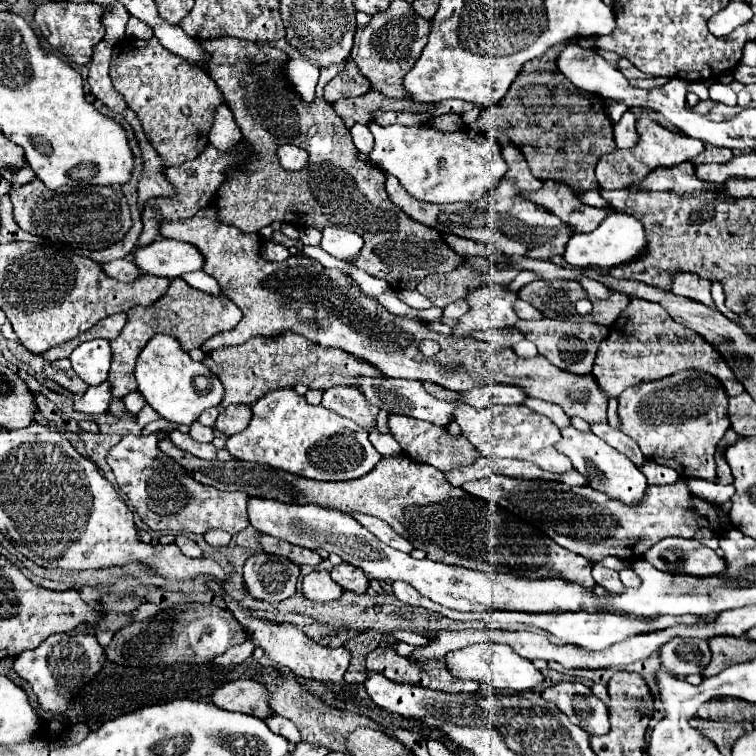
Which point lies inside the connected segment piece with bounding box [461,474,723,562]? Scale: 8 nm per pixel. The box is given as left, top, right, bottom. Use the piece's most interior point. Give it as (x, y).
(578, 518)

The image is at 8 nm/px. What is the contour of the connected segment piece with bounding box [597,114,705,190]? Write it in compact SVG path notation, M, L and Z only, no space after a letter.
M641 114L637 118L637 134L639 134L639 142L631 150L613 150L611 154L605 154L603 158L599 158L597 180L599 180L601 188L605 188L605 190L631 188L633 184L641 182L657 166L675 166L675 164L687 162L687 160L699 156L705 148L705 142L685 136L681 132L671 132L665 126L653 122L647 114Z

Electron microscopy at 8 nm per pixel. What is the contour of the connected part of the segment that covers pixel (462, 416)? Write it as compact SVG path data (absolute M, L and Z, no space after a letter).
M463 402L455 408L453 416L467 440L487 458L529 460L539 468L555 474L573 470L569 458L555 450L555 444L559 442L559 428L549 418L543 418L543 414L535 414L527 406L491 406L475 410L475 406L467 406Z

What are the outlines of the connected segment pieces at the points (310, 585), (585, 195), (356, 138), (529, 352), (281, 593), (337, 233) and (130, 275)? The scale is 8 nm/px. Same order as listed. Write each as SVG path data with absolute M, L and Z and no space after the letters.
M313 570L303 578L303 594L315 602L329 602L341 596L343 588L329 576L329 572Z
M597 188L587 190L587 192L581 192L579 196L581 196L581 200L583 200L585 204L589 204L589 206L611 206L605 198L601 198L601 194L599 194Z
M355 124L351 128L351 138L353 138L353 144L355 144L355 148L359 152L363 152L363 154L371 152L371 148L373 148L373 136L371 136L371 132L369 132L367 126Z
M523 340L523 342L515 344L513 350L515 350L521 358L533 358L533 356L537 356L537 348L535 348L535 344L533 344L531 340Z
M257 552L245 560L243 584L253 598L281 602L295 594L299 566L289 558L279 558L267 552Z
M325 226L323 228L323 238L319 244L325 252L329 252L331 256L335 256L337 260L345 262L347 266L355 268L355 256L359 254L359 250L363 248L363 238L357 236L355 232L347 232L343 228L331 228Z
M123 258L123 260L113 260L101 266L103 272L107 272L111 278L119 280L119 282L133 282L141 272L139 268L133 264L131 258Z

